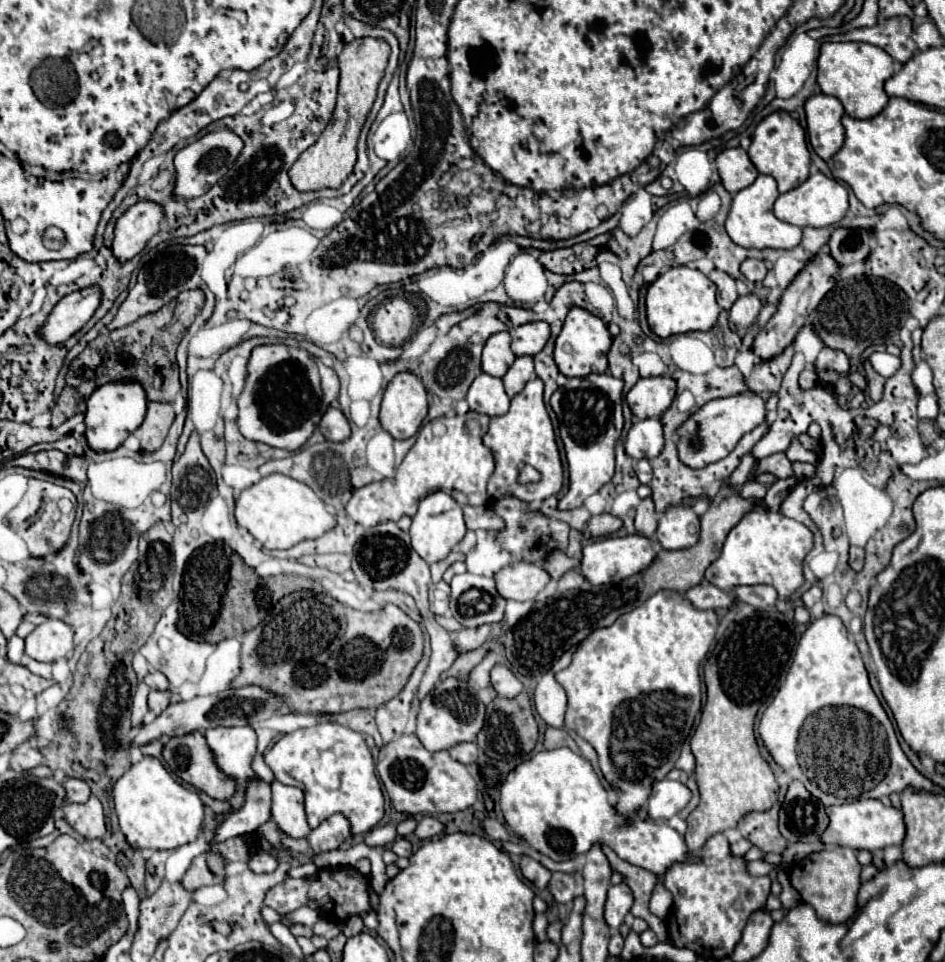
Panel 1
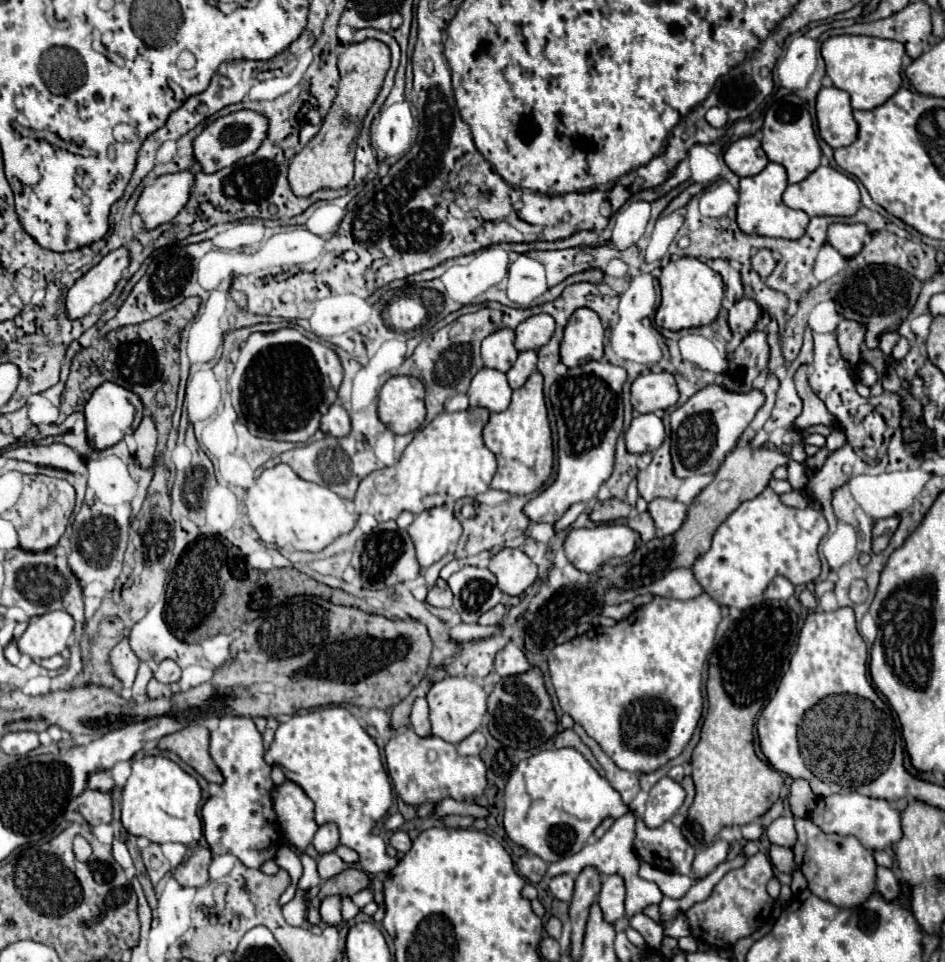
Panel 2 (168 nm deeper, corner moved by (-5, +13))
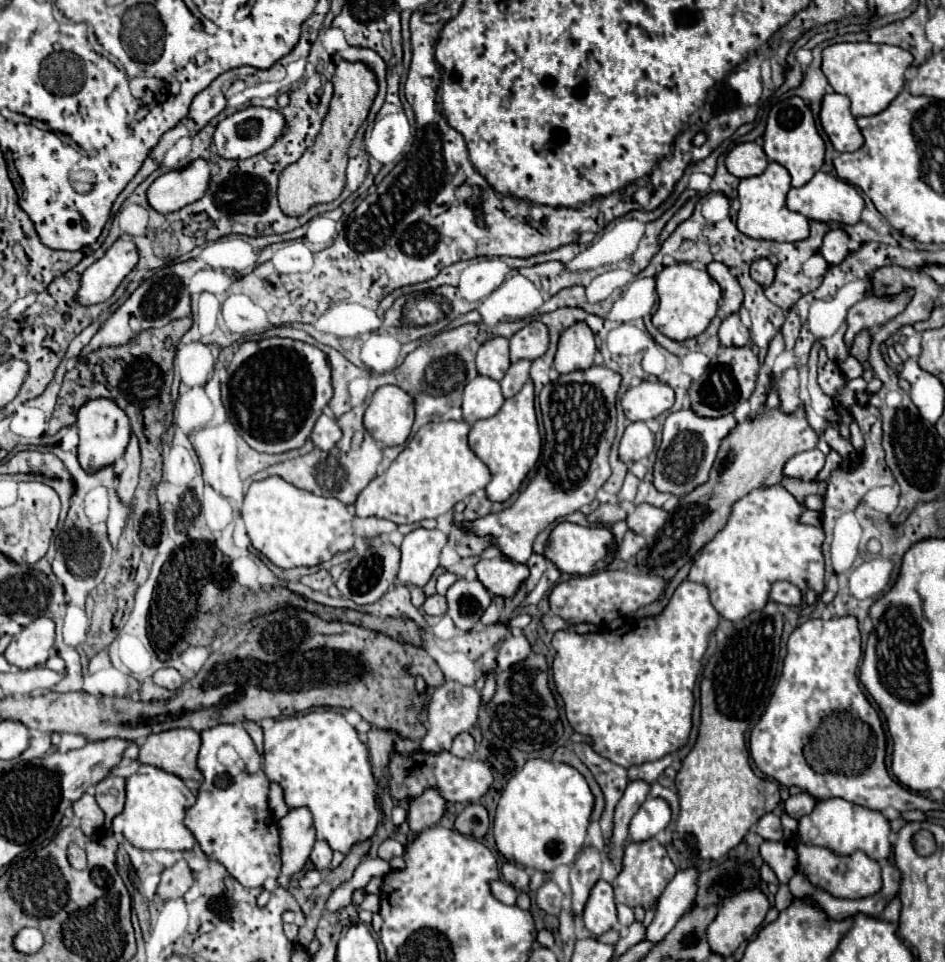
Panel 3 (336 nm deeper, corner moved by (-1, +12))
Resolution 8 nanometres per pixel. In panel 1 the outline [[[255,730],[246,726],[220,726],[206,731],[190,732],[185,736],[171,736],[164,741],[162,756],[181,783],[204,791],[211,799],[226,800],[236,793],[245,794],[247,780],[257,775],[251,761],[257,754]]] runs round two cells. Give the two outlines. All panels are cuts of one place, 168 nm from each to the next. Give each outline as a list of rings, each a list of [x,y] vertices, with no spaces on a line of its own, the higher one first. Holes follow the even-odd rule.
[[[249,725],[220,726],[203,731],[218,768],[235,779],[237,794],[241,796],[245,794],[247,780],[257,776],[251,767],[251,761],[258,753],[254,731]]]
[[[190,732],[185,736],[171,736],[164,741],[162,756],[167,766],[172,770],[171,774],[176,775],[181,783],[196,790],[204,791],[211,799],[226,800],[237,793],[235,779],[226,776],[218,768],[214,753],[210,749],[203,732]]]

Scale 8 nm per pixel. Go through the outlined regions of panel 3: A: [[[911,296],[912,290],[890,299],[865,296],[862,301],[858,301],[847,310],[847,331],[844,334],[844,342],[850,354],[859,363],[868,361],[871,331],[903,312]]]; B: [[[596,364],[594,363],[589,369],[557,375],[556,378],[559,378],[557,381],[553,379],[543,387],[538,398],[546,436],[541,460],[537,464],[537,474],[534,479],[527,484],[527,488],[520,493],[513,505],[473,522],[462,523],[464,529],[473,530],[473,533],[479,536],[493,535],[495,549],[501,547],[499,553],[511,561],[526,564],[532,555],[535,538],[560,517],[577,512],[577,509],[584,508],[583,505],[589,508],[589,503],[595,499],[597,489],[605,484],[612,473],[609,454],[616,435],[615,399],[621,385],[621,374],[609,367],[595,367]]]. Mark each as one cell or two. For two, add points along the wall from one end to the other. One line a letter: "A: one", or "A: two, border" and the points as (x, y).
A: two, border (870, 331), (867, 329), (861, 331), (853, 339), (850, 350)
B: one

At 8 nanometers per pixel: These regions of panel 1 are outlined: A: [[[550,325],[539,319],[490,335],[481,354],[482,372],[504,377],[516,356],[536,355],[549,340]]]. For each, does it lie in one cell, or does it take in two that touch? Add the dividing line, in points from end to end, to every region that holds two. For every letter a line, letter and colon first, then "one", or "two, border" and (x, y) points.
A: two, border (509, 329), (510, 349), (517, 355)

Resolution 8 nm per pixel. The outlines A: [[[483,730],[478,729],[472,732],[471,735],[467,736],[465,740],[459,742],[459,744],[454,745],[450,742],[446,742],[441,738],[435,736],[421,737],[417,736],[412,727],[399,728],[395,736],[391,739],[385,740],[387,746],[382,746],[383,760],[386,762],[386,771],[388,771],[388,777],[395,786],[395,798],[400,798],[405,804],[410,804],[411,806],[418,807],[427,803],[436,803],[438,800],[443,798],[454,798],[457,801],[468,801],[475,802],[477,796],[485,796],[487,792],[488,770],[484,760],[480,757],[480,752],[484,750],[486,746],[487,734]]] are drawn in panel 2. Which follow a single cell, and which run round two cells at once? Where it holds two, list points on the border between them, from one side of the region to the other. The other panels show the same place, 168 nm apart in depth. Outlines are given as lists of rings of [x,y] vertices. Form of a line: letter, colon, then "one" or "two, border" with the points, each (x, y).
A: two, border (456, 745), (455, 748), (461, 755), (479, 755)

